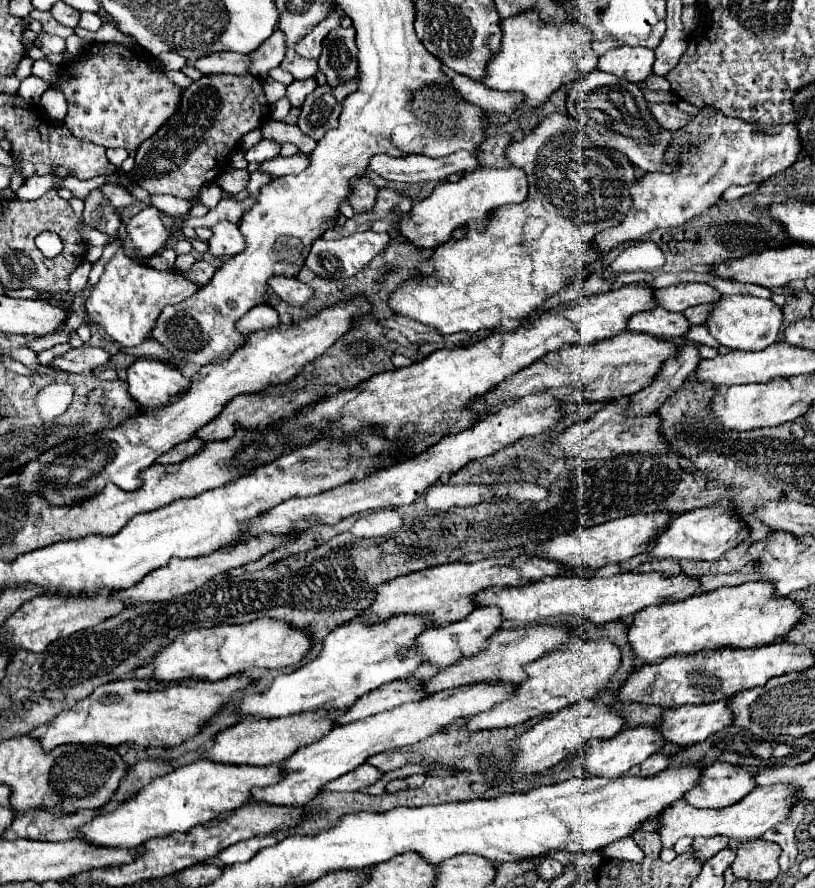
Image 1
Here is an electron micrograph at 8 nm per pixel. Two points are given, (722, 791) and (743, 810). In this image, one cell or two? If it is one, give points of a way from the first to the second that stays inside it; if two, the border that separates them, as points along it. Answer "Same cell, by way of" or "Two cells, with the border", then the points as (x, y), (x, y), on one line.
Two cells, with the border (685, 801), (692, 805), (692, 807), (700, 809), (729, 807), (734, 803), (738, 803), (740, 799), (743, 799), (750, 791), (753, 791), (756, 786)

